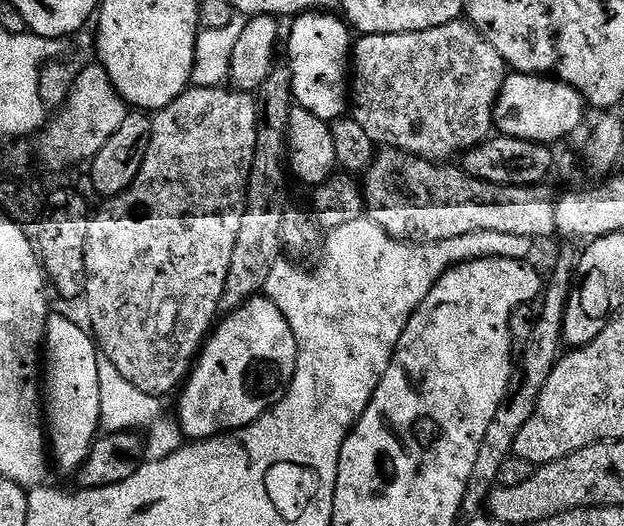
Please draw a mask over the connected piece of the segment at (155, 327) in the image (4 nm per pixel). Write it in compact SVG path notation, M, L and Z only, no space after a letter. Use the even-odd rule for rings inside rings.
M188 87L177 99L173 99L173 103L169 103L165 108L158 110L158 112L154 114L151 122L149 151L145 151L145 163L141 163L141 171L137 171L137 179L133 179L131 186L121 195L106 198L106 200L102 202L103 206L101 206L100 209L96 208L94 210L91 222L89 223L89 239L85 243L85 275L87 276L85 302L87 301L87 313L91 316L89 329L93 334L95 344L98 345L99 353L107 357L109 363L113 363L113 367L117 367L117 371L121 371L123 378L129 379L129 383L133 383L133 387L137 387L137 391L145 391L145 395L153 395L160 399L167 399L167 396L169 396L171 392L174 394L176 390L186 382L209 334L212 332L213 326L216 324L217 318L220 316L219 304L221 303L221 291L225 291L225 278L229 276L229 262L233 260L233 247L237 244L237 231L241 228L241 215L247 202L249 171L253 163L253 151L256 147L257 107L255 106L255 99L252 94L236 92L235 89L231 87L220 87L217 89L196 89L194 87Z

